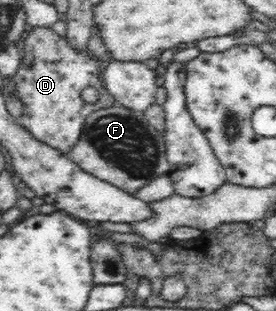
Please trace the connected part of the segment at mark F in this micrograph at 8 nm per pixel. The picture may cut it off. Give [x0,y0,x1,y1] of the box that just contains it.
[67,104,169,194]

